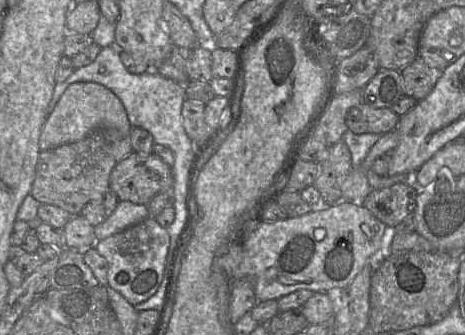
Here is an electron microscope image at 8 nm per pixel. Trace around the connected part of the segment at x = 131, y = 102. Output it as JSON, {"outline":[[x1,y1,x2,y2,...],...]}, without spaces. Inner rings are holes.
{"outline":[[115,43,111,46,103,47,91,64,75,69,64,82,56,82,52,99,47,108,47,115,55,108,62,93,70,84,74,82,99,83,111,90,121,100,132,127,140,127,148,131,152,135,155,143,166,146,172,151,174,164,171,168,175,185,173,203,175,219,173,223,166,228,170,235,170,248,166,259,165,275,161,285,153,296,142,303,134,305,138,312,144,310,162,311,166,302,168,285,174,274,173,267,176,264,183,240,189,230,192,220,194,180,190,177,191,170,200,150,197,144,189,138,183,127,181,110,183,102,186,99,184,86,160,75,155,70,149,70,143,74,130,73,121,62,119,51],[173,249,174,253,171,265,171,252],[169,270,170,277,167,281,166,273]]}

